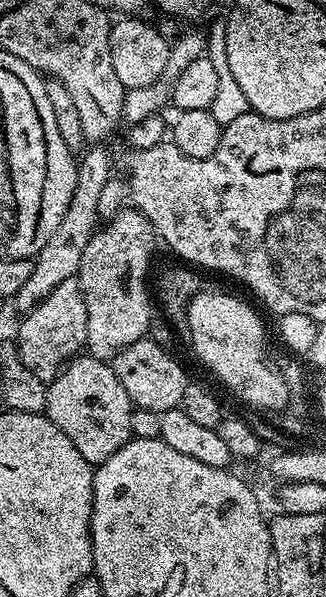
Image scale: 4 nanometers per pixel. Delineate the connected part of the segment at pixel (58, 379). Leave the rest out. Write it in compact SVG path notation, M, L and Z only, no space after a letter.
M78 354L48 381L47 402L44 415L49 417L67 438L71 438L75 450L87 458L91 465L102 464L123 447L131 438L131 414L135 405L123 390L123 382L115 378L112 367L96 356Z

